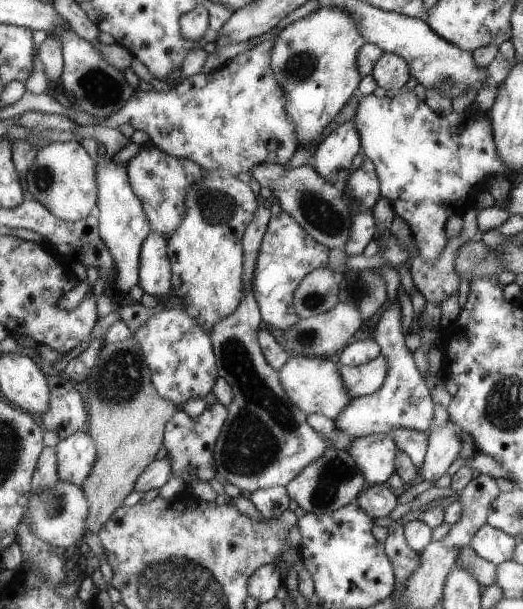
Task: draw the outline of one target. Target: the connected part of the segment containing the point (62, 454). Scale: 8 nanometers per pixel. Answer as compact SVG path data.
M88 429L77 432L62 440L56 448L61 480L83 488L99 458L99 447L92 433Z

